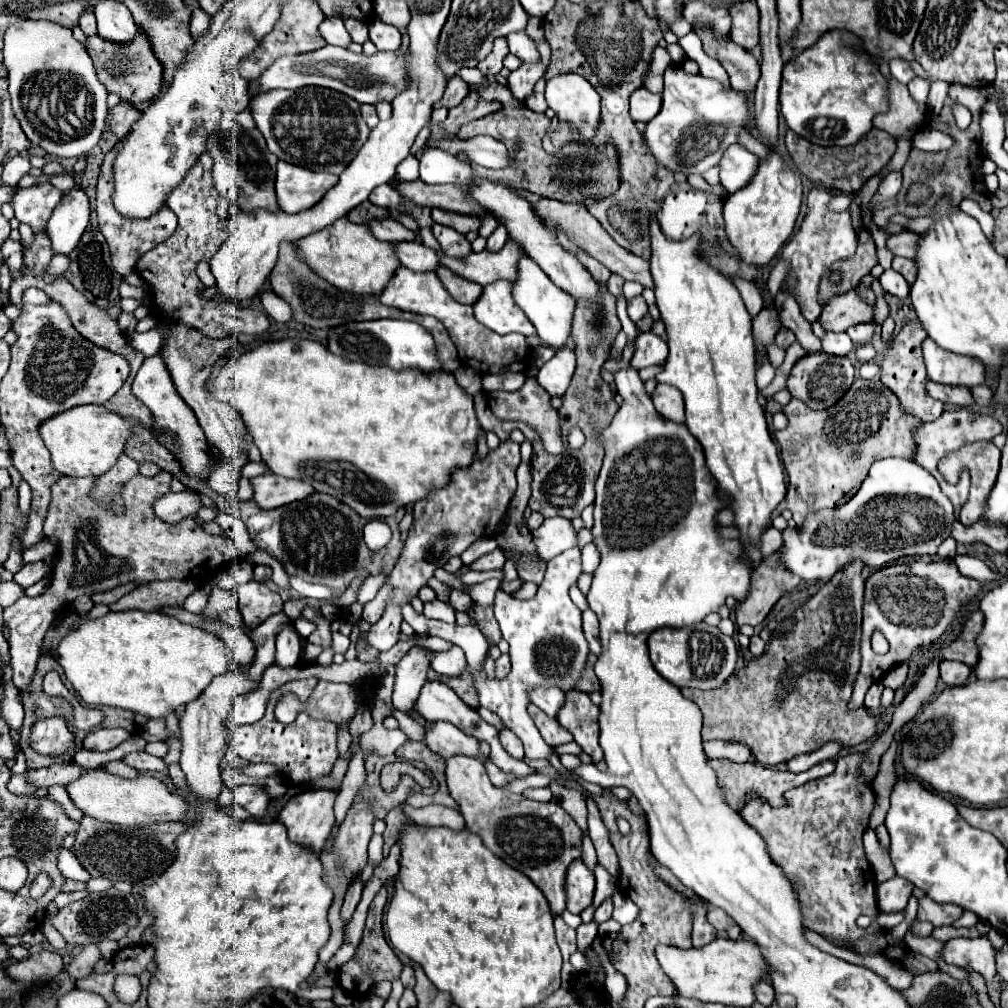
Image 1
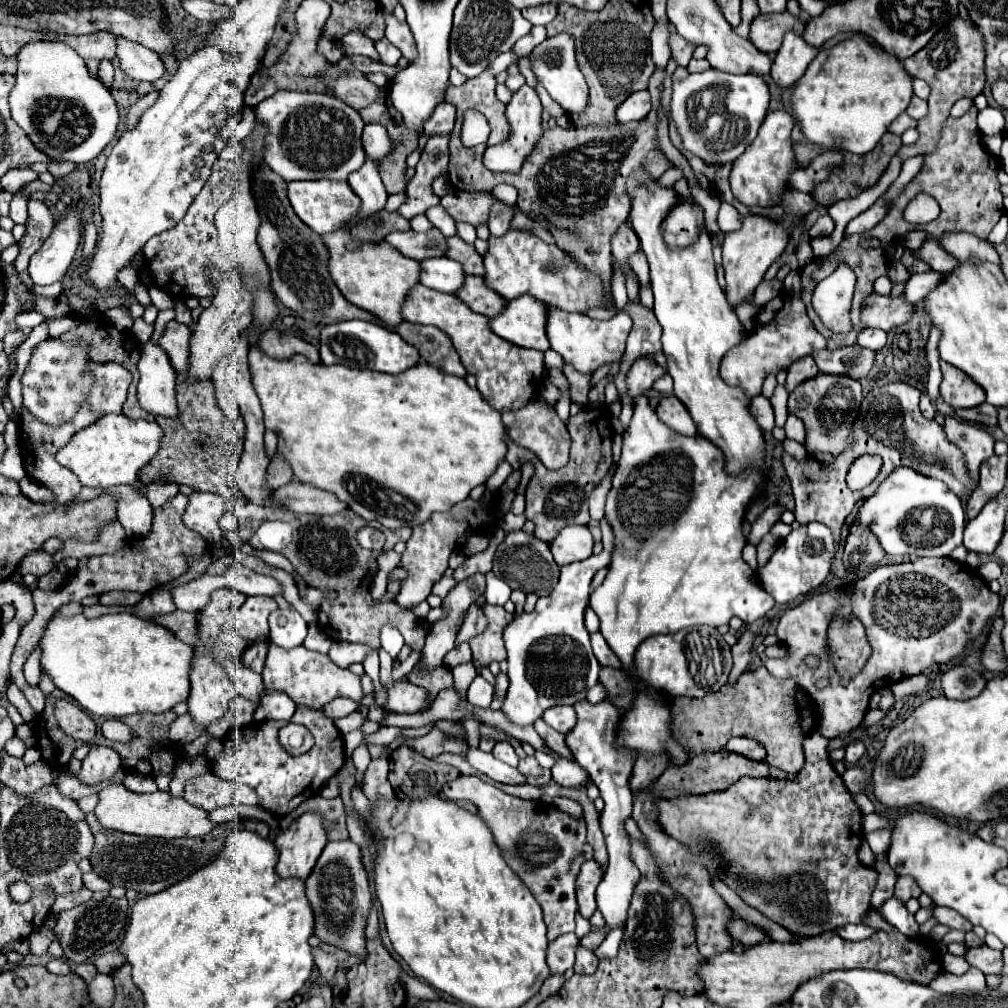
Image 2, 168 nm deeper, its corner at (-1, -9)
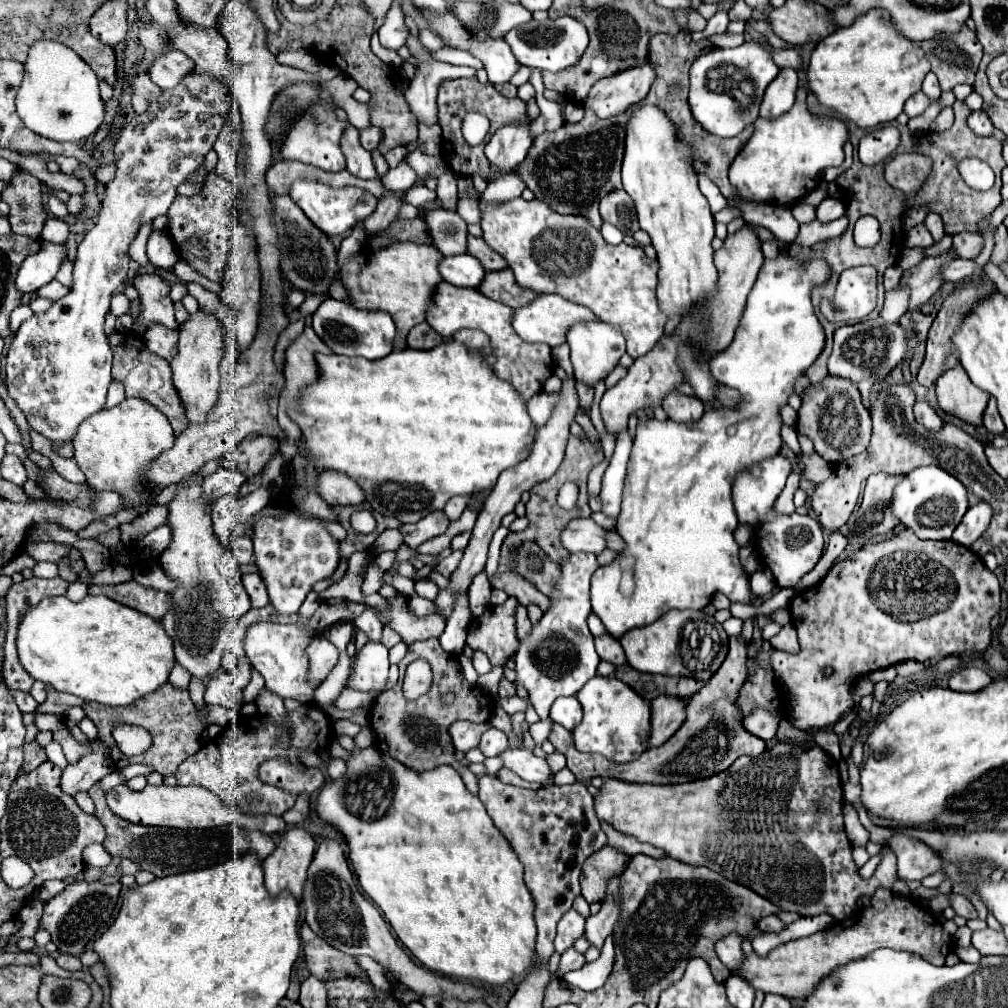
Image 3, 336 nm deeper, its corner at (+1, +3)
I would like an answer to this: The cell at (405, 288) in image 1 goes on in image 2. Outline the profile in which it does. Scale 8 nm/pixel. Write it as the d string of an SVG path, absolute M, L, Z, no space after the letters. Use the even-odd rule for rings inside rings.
M416 285L404 303L402 315L410 323L434 325L450 337L454 349L458 351L458 355L462 359L462 365L466 367L468 373L478 377L478 389L494 409L516 411L516 409L522 409L524 405L528 405L536 397L536 393L542 385L542 375L544 375L542 373L544 371L542 369L544 353L518 347L514 343L498 337L496 333L492 333L492 329L488 325L490 319L480 313L474 313L456 295L448 295L448 293L428 289L424 285Z

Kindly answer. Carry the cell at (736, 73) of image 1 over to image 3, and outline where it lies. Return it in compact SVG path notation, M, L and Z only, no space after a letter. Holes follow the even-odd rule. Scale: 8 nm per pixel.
M788 49L788 51L772 51L772 59L776 61L778 67L794 67L798 69L802 59L800 59L800 53L794 51L794 49Z

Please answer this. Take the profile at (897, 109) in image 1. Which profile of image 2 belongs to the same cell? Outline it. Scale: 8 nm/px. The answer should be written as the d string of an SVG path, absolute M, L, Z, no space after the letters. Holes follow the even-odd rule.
M902 113L892 125L890 125L890 129L888 131L892 131L892 133L896 133L896 135L902 135L906 129L910 129L910 127L916 127L916 121L912 119L912 117L908 117L906 113Z

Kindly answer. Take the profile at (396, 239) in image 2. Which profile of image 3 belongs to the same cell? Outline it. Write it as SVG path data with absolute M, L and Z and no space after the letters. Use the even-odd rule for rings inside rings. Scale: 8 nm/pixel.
M432 209L426 213L426 225L428 235L432 239L432 245L442 255L458 255L466 253L466 223L464 219L454 211L444 209Z

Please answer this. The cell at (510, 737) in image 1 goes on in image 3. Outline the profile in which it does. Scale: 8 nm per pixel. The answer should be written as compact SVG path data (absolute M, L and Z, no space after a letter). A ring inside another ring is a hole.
M490 727L484 735L482 735L482 741L480 741L480 751L486 755L486 757L496 757L498 753L506 751L508 749L508 735L496 727Z

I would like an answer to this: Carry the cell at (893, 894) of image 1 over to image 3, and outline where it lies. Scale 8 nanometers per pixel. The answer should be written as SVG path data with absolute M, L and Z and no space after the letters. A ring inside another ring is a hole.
M892 835L884 847L894 849L898 857L898 877L904 881L922 881L940 867L936 853L918 839L906 835Z

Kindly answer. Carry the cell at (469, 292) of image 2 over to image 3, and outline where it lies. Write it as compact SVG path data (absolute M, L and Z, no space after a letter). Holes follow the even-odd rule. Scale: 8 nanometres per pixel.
M510 269L488 271L486 277L482 279L482 285L478 287L478 291L482 291L486 297L490 297L494 301L500 301L502 305L508 305L512 309L522 307L528 301L538 297L538 293L516 285L514 275L512 275Z

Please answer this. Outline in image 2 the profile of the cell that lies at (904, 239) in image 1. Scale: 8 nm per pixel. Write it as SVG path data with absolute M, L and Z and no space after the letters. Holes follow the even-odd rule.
M930 239L930 241L926 241L924 245L922 245L922 249L918 249L918 251L914 251L916 253L916 257L920 257L920 259L924 259L934 271L942 271L942 273L952 273L956 267L958 267L958 261L956 261L956 257L952 257L946 249L942 249L942 245L934 239Z

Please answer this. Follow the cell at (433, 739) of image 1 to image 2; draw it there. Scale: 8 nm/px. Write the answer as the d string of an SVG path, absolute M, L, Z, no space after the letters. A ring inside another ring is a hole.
M468 749L466 759L476 771L488 775L492 781L508 783L508 785L526 783L526 777L516 767L510 767L510 765L498 761L496 757L492 757L492 753L484 753L480 749Z

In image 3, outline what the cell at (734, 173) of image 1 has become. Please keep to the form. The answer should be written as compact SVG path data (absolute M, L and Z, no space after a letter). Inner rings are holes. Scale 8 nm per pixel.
M798 89L796 103L788 113L776 119L758 117L758 121L754 121L750 141L730 165L730 183L742 195L734 201L762 201L792 207L820 183L820 171L824 167L842 165L842 147L846 141L846 125L838 119L810 115L806 109L806 91Z

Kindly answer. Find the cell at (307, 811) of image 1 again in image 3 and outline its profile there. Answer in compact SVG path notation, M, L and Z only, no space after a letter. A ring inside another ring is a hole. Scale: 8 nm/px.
M298 827L284 831L274 853L262 861L266 889L272 895L288 889L296 899L300 899L314 847L316 841L312 833Z

